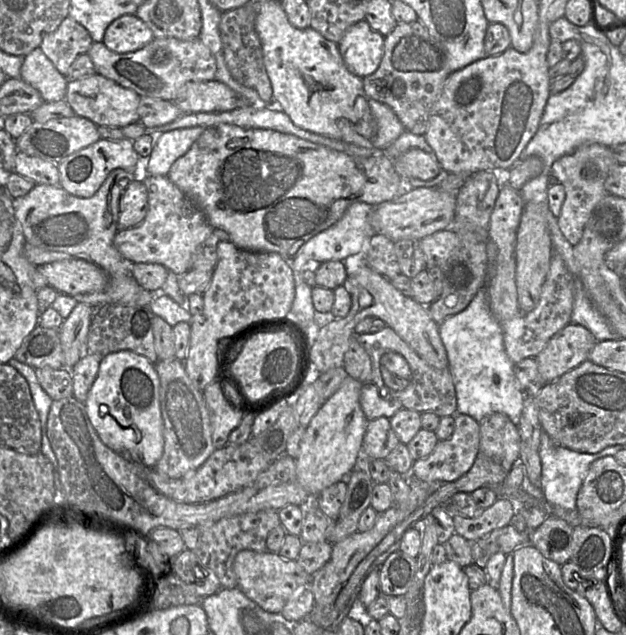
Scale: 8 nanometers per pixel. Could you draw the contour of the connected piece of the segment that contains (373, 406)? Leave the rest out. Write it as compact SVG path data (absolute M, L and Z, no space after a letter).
M372 382L363 383L360 391L360 405L368 421L379 417L391 418L403 408L401 401L386 393Z

